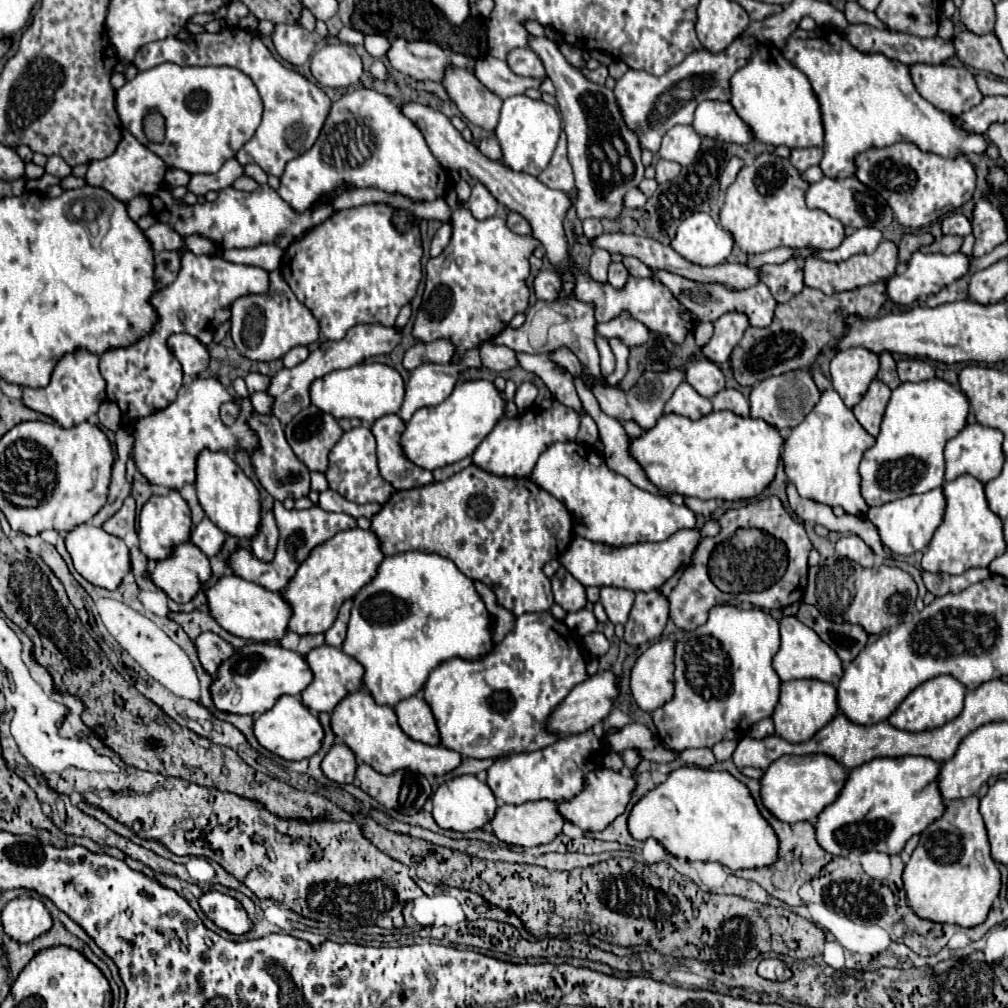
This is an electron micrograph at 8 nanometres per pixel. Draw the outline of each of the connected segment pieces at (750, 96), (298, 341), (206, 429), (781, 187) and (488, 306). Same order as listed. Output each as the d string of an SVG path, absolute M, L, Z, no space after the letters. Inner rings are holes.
M758 44L756 50L752 50L746 66L736 70L736 74L732 76L730 92L730 104L734 106L738 116L748 122L756 140L772 146L784 144L790 148L822 146L824 128L812 86L806 74L792 66L792 62L788 62L780 50Z
M270 272L270 292L256 296L242 296L232 304L232 340L236 344L236 350L250 358L260 362L270 362L282 358L288 350L294 346L308 346L320 338L320 326L312 312L298 302L298 298L292 294L288 284L282 280L280 272Z
M196 378L190 386L182 386L178 390L176 400L170 402L164 410L156 410L150 416L136 420L132 424L132 458L136 462L138 472L146 476L150 484L180 490L186 482L194 482L196 456L200 450L210 448L226 450L232 454L234 450L244 448L246 452L252 452L258 446L258 438L246 426L246 418L252 412L252 404L250 400L246 402L242 420L236 420L232 426L226 426L220 420L220 406L224 402L230 402L230 398L232 396L228 394L228 390L216 378Z
M764 152L752 164L744 166L734 184L726 190L720 224L732 232L736 246L746 254L762 254L778 246L812 246L818 250L838 248L844 240L844 226L826 212L806 206L808 186L802 172L798 172L788 158Z
M462 204L452 210L450 218L452 226L452 240L446 246L446 250L438 258L430 258L426 264L426 290L422 298L422 306L418 310L414 330L412 334L420 342L434 342L438 338L448 338L452 340L458 348L454 354L454 360L464 354L470 348L478 348L480 344L492 340L496 334L500 334L512 320L514 314L524 312L528 308L528 288L526 288L526 278L530 274L530 264L528 258L534 248L538 248L538 240L530 236L520 236L514 234L508 226L506 220L502 218L488 218L478 222L468 208Z

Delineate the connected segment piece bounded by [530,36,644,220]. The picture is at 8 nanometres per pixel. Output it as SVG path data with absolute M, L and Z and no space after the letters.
M530 36L530 48L542 58L546 74L556 86L556 100L568 136L568 160L576 178L578 200L574 206L578 218L620 220L624 210L624 194L630 188L636 188L644 178L636 134L624 126L612 90L590 82L584 78L584 74L580 74L580 70L568 66L568 60L564 54L560 54L556 42Z

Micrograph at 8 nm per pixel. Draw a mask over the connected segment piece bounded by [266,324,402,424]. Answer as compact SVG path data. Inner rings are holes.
M360 324L360 326L354 326L338 342L324 340L322 346L308 356L308 360L304 360L302 364L298 364L294 368L282 368L282 370L278 370L270 378L270 386L266 388L266 394L274 400L272 402L272 414L282 424L288 424L300 410L304 410L310 404L308 390L310 390L310 384L316 378L322 378L322 376L326 376L332 370L350 368L354 364L360 364L366 358L388 354L388 352L392 352L400 344L400 340L402 340L402 328L398 328L398 326L380 326L380 324Z

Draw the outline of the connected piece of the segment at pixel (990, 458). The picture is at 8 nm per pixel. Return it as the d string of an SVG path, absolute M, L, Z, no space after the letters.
M966 424L954 438L946 442L944 448L944 458L946 458L946 480L952 480L962 474L970 474L982 484L988 480L996 478L1002 470L1004 464L1004 454L1002 454L1002 432L990 426L982 424Z

